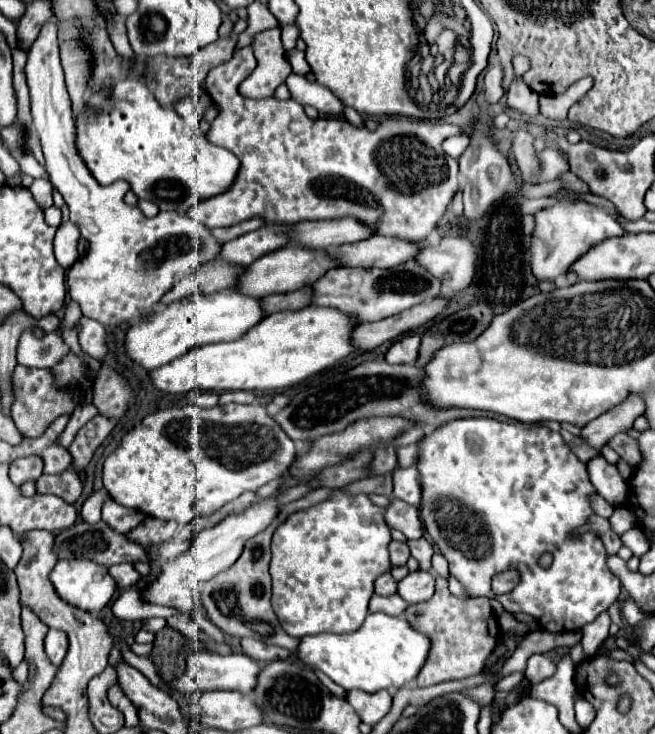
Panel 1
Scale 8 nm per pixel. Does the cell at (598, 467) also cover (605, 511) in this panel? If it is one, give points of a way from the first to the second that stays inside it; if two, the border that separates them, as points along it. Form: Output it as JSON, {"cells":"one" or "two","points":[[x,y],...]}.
{"cells":"two","points":[[596,491],[601,496],[603,496],[603,498],[605,498],[605,500],[607,500],[607,502],[611,504],[611,506],[616,507]]}

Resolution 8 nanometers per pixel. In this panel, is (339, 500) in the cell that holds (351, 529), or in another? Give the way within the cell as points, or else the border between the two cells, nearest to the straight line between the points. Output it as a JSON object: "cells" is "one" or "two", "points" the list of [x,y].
{"cells":"one","points":[[350,513]]}

